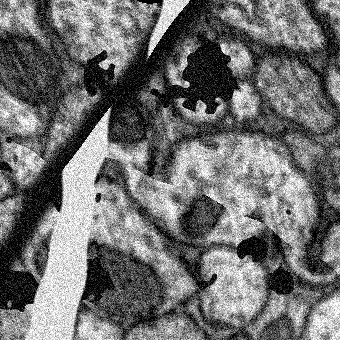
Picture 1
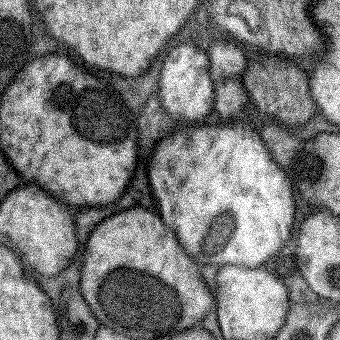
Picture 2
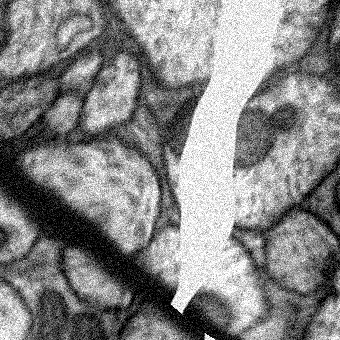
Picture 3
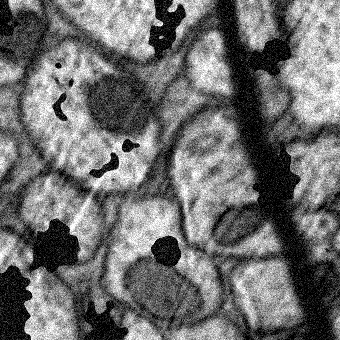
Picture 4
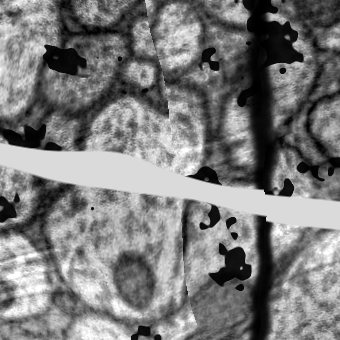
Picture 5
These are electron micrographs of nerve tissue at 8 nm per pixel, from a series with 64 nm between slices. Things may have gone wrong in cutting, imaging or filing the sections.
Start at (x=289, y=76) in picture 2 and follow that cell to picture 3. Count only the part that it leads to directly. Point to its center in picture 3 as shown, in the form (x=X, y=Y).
(x=11, y=112)

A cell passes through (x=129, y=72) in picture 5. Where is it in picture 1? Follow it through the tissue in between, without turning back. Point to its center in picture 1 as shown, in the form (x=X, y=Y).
(x=243, y=98)

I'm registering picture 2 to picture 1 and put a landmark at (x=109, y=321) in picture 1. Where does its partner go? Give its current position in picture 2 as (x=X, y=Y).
(x=126, y=338)

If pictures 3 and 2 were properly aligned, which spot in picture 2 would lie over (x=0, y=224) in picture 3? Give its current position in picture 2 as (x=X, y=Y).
(x=335, y=262)

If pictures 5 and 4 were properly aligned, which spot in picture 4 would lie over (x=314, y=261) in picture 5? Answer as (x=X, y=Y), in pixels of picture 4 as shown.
(x=14, y=256)

